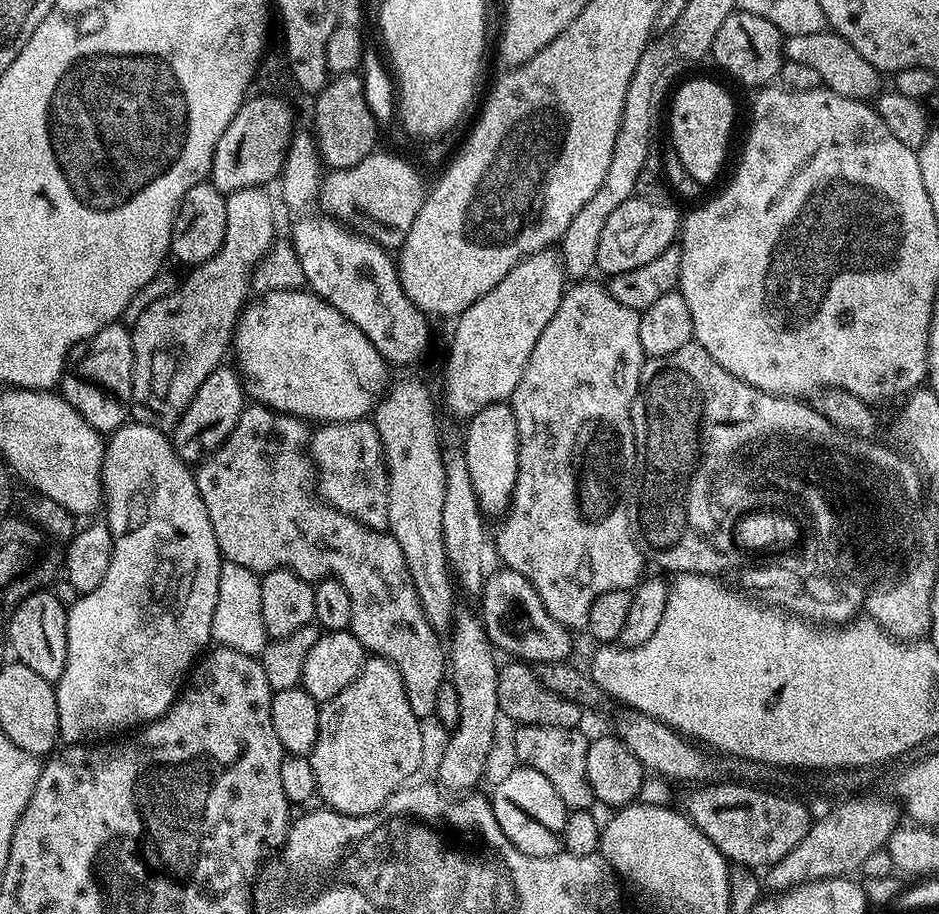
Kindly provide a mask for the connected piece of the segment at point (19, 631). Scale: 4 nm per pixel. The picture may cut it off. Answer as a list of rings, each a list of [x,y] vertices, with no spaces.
[[[37,590],[11,609],[12,617],[8,620],[8,644],[19,663],[30,666],[34,674],[53,682],[62,678],[62,670],[66,670],[66,622],[68,621],[68,608],[58,602],[58,598],[51,590]]]

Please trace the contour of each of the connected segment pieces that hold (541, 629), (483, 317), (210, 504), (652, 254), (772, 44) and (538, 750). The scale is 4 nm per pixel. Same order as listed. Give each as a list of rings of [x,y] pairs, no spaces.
[[[500,566],[497,572],[489,571],[484,582],[484,591],[479,597],[484,629],[488,638],[501,653],[533,665],[567,661],[572,652],[573,633],[538,598],[538,590],[522,574]]]
[[[556,250],[535,252],[519,260],[490,290],[490,294],[482,294],[474,306],[470,306],[460,316],[455,317],[456,329],[452,332],[452,345],[448,348],[448,366],[444,372],[444,396],[448,399],[448,408],[456,416],[461,416],[464,422],[472,419],[478,410],[491,404],[502,404],[511,401],[514,386],[522,378],[526,366],[530,362],[530,354],[534,350],[534,342],[546,330],[546,322],[554,318],[554,310],[558,310],[558,302],[562,302],[566,291],[566,273],[561,253]]]
[[[252,402],[245,407],[244,413],[238,418],[238,426],[234,426],[234,430],[230,430],[226,442],[222,442],[212,453],[195,465],[194,475],[198,494],[202,498],[202,502],[206,502],[206,514],[210,514],[210,526],[214,526],[214,538],[218,538],[221,557],[227,563],[246,566],[246,570],[257,574],[273,572],[279,568],[288,568],[294,574],[298,574],[298,578],[309,582],[319,582],[329,578],[340,580],[342,586],[346,586],[346,594],[350,594],[350,618],[352,619],[350,630],[354,634],[354,638],[358,638],[358,642],[362,642],[365,653],[384,657],[385,660],[389,660],[396,667],[398,674],[402,674],[402,682],[406,686],[406,698],[410,698],[410,710],[414,710],[416,716],[421,718],[435,717],[438,690],[446,682],[446,648],[445,645],[444,648],[440,645],[441,633],[435,632],[428,619],[424,617],[422,602],[418,598],[418,590],[414,588],[414,578],[410,574],[410,566],[406,566],[406,554],[402,554],[402,546],[398,546],[395,538],[388,532],[379,532],[346,514],[342,514],[338,509],[331,508],[327,502],[320,499],[318,469],[312,462],[310,451],[312,433],[313,429],[310,427],[309,421],[285,412],[276,412],[273,408],[268,408],[264,404]]]
[[[639,198],[622,202],[622,206],[618,206],[618,210],[606,218],[606,226],[602,226],[602,238],[598,238],[596,268],[604,271],[605,277],[611,278],[623,272],[638,270],[638,266],[654,262],[658,254],[673,247],[678,240],[682,216],[672,207],[671,203],[646,202]]]
[[[735,11],[722,22],[718,34],[712,43],[711,59],[716,59],[720,68],[725,68],[740,84],[745,84],[751,90],[768,86],[780,75],[780,67],[785,62],[785,37],[780,35],[778,26],[770,22],[765,16],[750,14],[749,12]]]
[[[519,725],[512,736],[512,752],[519,763],[530,770],[538,770],[544,775],[546,782],[558,790],[558,798],[562,798],[564,807],[583,812],[594,804],[590,778],[586,778],[586,750],[589,737],[583,736],[580,728],[563,728],[562,726],[530,726]]]

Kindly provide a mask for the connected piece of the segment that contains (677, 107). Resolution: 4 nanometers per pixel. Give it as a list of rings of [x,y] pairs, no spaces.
[[[688,80],[673,94],[672,113],[666,116],[666,128],[672,131],[670,146],[682,158],[682,166],[686,166],[690,178],[698,178],[702,186],[714,183],[723,170],[735,120],[736,104],[716,80]]]

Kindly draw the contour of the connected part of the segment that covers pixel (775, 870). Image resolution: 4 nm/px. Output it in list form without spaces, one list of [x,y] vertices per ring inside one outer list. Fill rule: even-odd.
[[[862,794],[841,799],[844,801],[837,808],[830,809],[821,820],[819,817],[810,826],[806,838],[802,838],[802,842],[794,846],[794,850],[790,850],[786,858],[771,865],[763,873],[762,880],[769,893],[785,892],[788,888],[811,880],[859,873],[866,858],[887,845],[890,834],[894,834],[901,823],[901,809],[891,799],[888,801],[880,796],[858,795]]]

